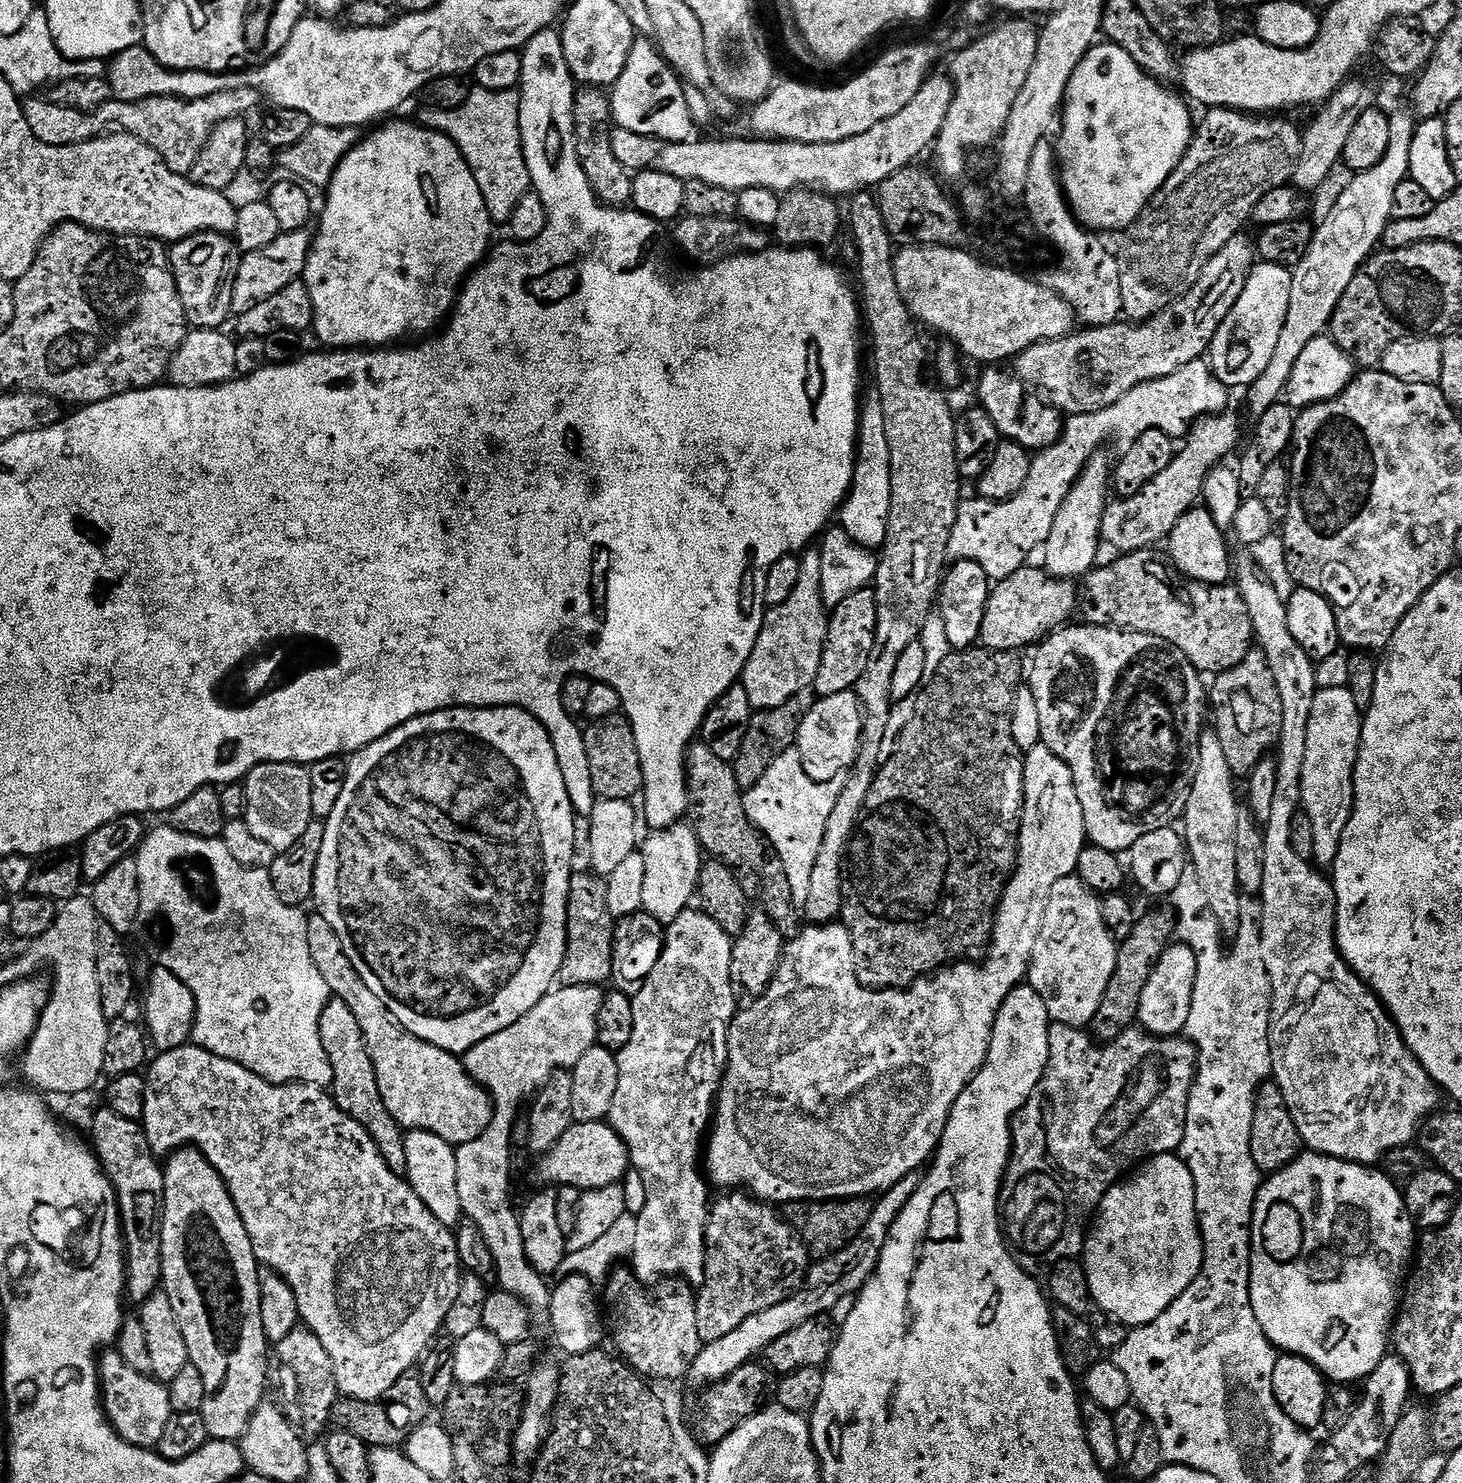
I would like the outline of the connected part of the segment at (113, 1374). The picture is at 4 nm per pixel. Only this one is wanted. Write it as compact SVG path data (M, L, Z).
M114 1348L103 1351L99 1357L102 1403L105 1416L117 1434L136 1448L155 1449L162 1440L163 1431L174 1414L170 1406L167 1385L155 1377L128 1366L120 1352Z

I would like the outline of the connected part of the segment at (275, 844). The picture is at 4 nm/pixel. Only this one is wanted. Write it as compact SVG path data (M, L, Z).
M269 762L260 764L250 770L243 781L244 812L242 819L250 826L250 831L262 838L266 846L270 846L276 853L290 850L306 834L306 830L314 823L312 807L310 806L310 774L308 768L302 764L287 764L286 762Z

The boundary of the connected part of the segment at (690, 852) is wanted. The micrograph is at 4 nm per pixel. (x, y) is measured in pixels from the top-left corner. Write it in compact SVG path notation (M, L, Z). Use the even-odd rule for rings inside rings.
M677 822L670 828L653 831L648 841L643 841L642 851L646 858L646 878L642 889L643 911L667 926L693 903L700 883L702 849L700 840L687 823Z

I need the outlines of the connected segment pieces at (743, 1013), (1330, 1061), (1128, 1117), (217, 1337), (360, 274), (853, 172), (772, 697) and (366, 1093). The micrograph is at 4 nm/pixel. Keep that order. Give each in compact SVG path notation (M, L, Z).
M1041 742L1027 749L1024 756L1024 806L1020 814L1020 846L1016 850L1016 867L1008 880L1008 885L1004 887L1004 897L1000 899L1000 904L996 908L996 918L992 921L990 951L983 959L979 962L956 962L951 966L945 966L927 978L914 981L909 988L903 990L898 988L873 990L865 988L856 977L854 942L846 925L842 922L833 922L801 927L797 935L785 943L784 954L780 957L780 965L772 985L760 996L755 997L749 1008L741 1007L732 1020L728 1031L728 1069L725 1070L724 1081L720 1084L714 1119L706 1136L706 1151L702 1156L707 1179L713 1185L716 1183L720 1190L747 1190L753 1197L776 1206L783 1206L791 1204L793 1200L872 1198L877 1194L889 1192L895 1184L902 1182L902 1178L919 1173L931 1161L936 1151L936 1146L946 1130L946 1122L954 1102L986 1062L994 1022L998 1018L1002 1002L1006 1002L1008 995L1025 983L1034 946L1038 942L1042 918L1046 914L1050 890L1054 890L1054 882L1075 873L1078 858L1085 846L1082 802L1078 802L1078 790L1074 786L1070 766L1066 760L1058 758L1057 753L1051 752Z
M1251 555L1235 557L1234 580L1246 610L1250 610L1259 651L1266 654L1270 670L1274 670L1284 707L1274 803L1270 820L1263 827L1265 869L1258 895L1262 958L1273 986L1271 1075L1282 1090L1282 1098L1286 1098L1286 1106L1298 1126L1301 1141L1311 1151L1339 1160L1351 1160L1353 1164L1372 1166L1383 1161L1390 1150L1398 1150L1417 1139L1418 1129L1441 1107L1442 1092L1400 1037L1388 1009L1341 956L1336 946L1336 892L1332 889L1331 879L1325 873L1323 876L1319 867L1303 860L1290 842L1290 822L1294 822L1294 814L1302 808L1300 795L1302 766L1306 762L1306 726L1310 722L1310 706L1314 706L1318 691L1316 664L1306 650L1294 642L1294 634L1288 629L1288 605L1280 600L1275 586L1262 575Z
M1055 1022L1048 1025L1048 1065L1038 1086L1028 1096L1028 1103L1016 1111L1012 1119L1012 1155L1008 1158L1008 1168L1004 1172L1004 1182L1000 1186L1000 1218L1002 1231L1007 1243L1013 1249L1021 1248L1026 1255L1038 1263L1051 1266L1059 1260L1079 1257L1084 1250L1086 1233L1090 1221L1099 1209L1102 1198L1129 1170L1154 1156L1167 1152L1175 1153L1180 1147L1186 1126L1186 1110L1192 1084L1196 1081L1197 1050L1195 1044L1180 1036L1152 1036L1149 1032L1133 1026L1116 1040L1097 1042L1087 1031L1071 1028Z
M191 1146L178 1148L167 1157L164 1169L164 1225L162 1226L162 1291L168 1295L174 1305L174 1314L178 1314L178 1326L182 1326L182 1338L186 1338L186 1350L191 1364L198 1366L202 1379L206 1381L206 1402L199 1412L206 1422L206 1430L212 1440L239 1441L244 1431L250 1426L250 1418L258 1410L260 1404L265 1403L264 1387L270 1384L270 1343L264 1332L262 1322L262 1302L260 1294L260 1271L254 1250L250 1246L250 1238L246 1234L246 1226L238 1214L238 1206L234 1206L234 1198L230 1198L226 1182L218 1174L214 1166L198 1149Z
M395 120L388 122L393 124L388 124L385 128L377 127L372 130L377 132L365 135L359 144L349 150L346 158L342 158L334 178L326 189L328 201L324 204L324 213L321 216L319 213L318 216L320 233L318 231L315 233L312 253L308 255L302 279L310 290L310 300L314 302L311 331L316 332L317 338L324 343L321 345L328 350L380 350L385 346L399 345L403 341L400 339L411 328L416 332L428 332L436 327L439 329L451 317L460 298L464 281L484 263L493 243L492 216L488 213L482 190L478 190L478 182L458 146L445 132L435 132L432 128L425 128L416 122L407 124L404 120Z
M932 74L914 100L895 116L871 127L864 134L833 144L803 144L798 141L759 138L750 140L697 140L665 143L655 167L679 180L697 180L722 190L739 193L761 188L777 194L807 188L833 198L851 197L878 186L890 174L907 168L936 143L952 101L952 81L947 75Z
M805 551L800 556L798 586L794 586L786 602L765 611L762 630L744 667L742 683L756 712L782 706L790 697L815 685L818 666L822 666L829 615L822 602L822 558L819 551Z
M332 998L322 1010L320 1019L320 1037L322 1050L326 1050L326 1058L330 1058L332 1083L330 1095L354 1122L358 1122L370 1134L370 1138L378 1146L386 1166L394 1170L394 1174L407 1177L405 1133L400 1123L386 1110L386 1102L382 1102L382 1094L378 1090L378 1078L374 1074L374 1062L370 1062L368 1047L362 1034L362 1026L358 1026L358 1018L350 1011L346 1002Z

